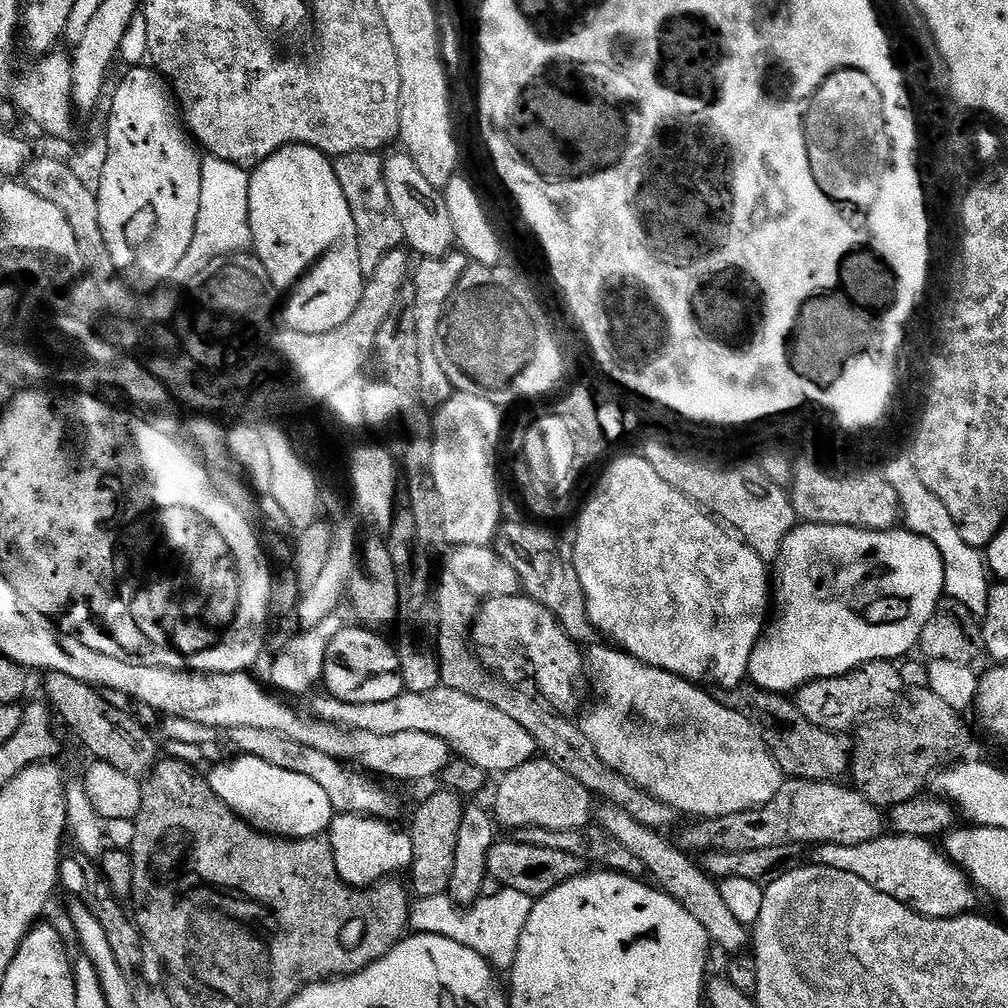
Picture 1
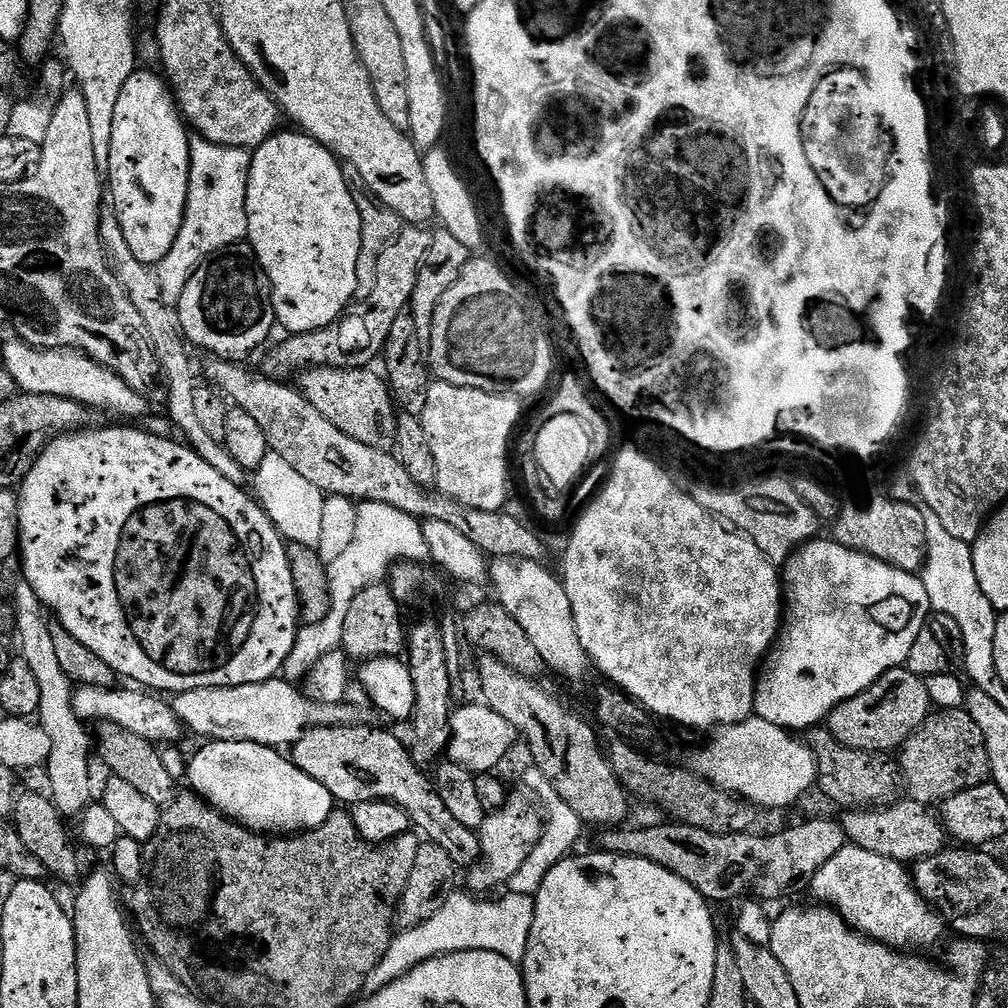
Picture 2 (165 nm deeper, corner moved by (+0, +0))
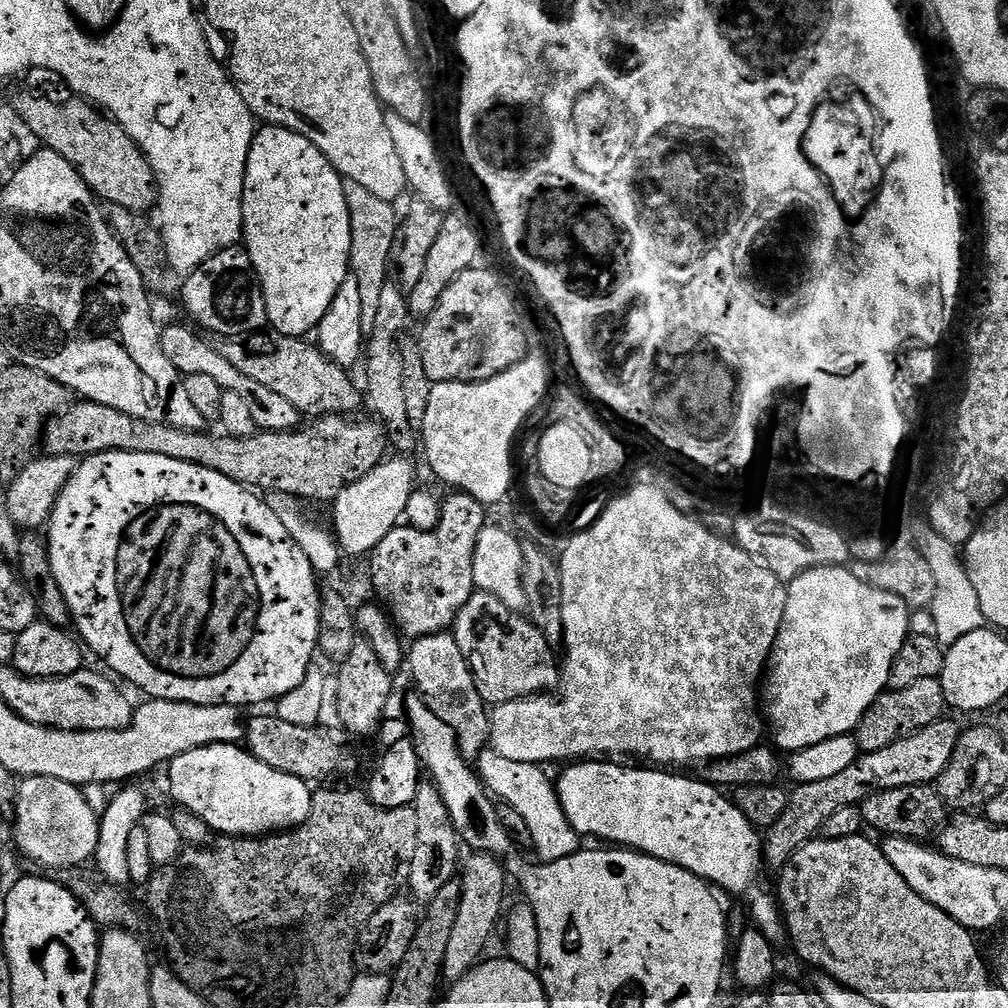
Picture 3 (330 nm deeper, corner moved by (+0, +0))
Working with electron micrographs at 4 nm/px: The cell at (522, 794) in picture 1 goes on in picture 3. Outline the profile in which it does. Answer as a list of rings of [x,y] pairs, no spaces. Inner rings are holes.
[[[472,854],[463,861],[462,871],[459,873],[458,879],[460,889],[462,890],[462,898],[458,906],[458,916],[454,921],[454,930],[450,934],[450,943],[446,946],[446,958],[444,959],[443,979],[448,982],[461,980],[467,972],[471,972],[477,964],[485,959],[484,947],[488,944],[488,939],[492,936],[492,931],[496,928],[496,923],[501,923],[502,909],[504,904],[504,880],[506,881],[506,873],[504,865],[494,856],[485,856],[483,854]]]

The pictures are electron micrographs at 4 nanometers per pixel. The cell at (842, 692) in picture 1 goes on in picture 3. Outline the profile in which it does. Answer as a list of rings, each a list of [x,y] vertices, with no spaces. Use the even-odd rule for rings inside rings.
[[[922,678],[922,682],[914,682],[914,686],[885,690],[860,719],[860,725],[854,733],[856,747],[861,753],[882,750],[885,746],[898,742],[898,738],[930,726],[941,719],[945,712],[943,688],[937,678]]]

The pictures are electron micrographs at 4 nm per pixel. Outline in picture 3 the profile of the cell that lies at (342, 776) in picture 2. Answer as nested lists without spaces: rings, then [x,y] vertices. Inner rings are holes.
[[[275,714],[256,716],[246,724],[246,750],[258,762],[270,766],[279,772],[297,776],[300,780],[328,782],[331,776],[342,776],[355,770],[356,758],[351,750],[336,736],[323,732],[323,727],[293,726],[290,722],[282,722]]]

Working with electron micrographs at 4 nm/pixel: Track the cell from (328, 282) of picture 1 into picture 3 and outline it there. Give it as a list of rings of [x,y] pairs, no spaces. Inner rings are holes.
[[[264,126],[255,133],[250,146],[250,154],[246,162],[246,174],[244,175],[244,193],[242,194],[242,218],[244,219],[243,247],[248,257],[252,259],[252,265],[256,271],[258,282],[262,286],[262,294],[266,302],[266,314],[271,331],[281,332],[287,336],[307,337],[308,331],[319,329],[326,310],[330,310],[330,302],[338,294],[342,282],[349,276],[350,269],[350,210],[346,206],[346,194],[344,193],[344,177],[336,171],[336,167],[329,162],[318,150],[314,142],[310,142],[302,134],[298,134],[289,128],[277,128],[275,126]]]

